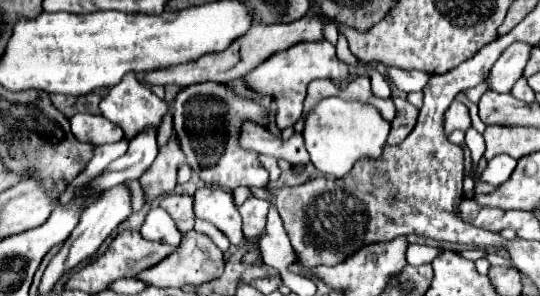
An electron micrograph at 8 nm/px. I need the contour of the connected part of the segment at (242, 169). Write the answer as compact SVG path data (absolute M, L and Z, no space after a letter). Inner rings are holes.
M204 82L184 88L172 106L174 110L174 130L180 134L180 144L192 170L206 182L220 186L224 190L234 190L238 186L266 186L268 172L258 162L256 152L246 152L238 146L238 132L242 118L250 118L260 126L266 126L266 116L256 102L244 100L222 84Z

